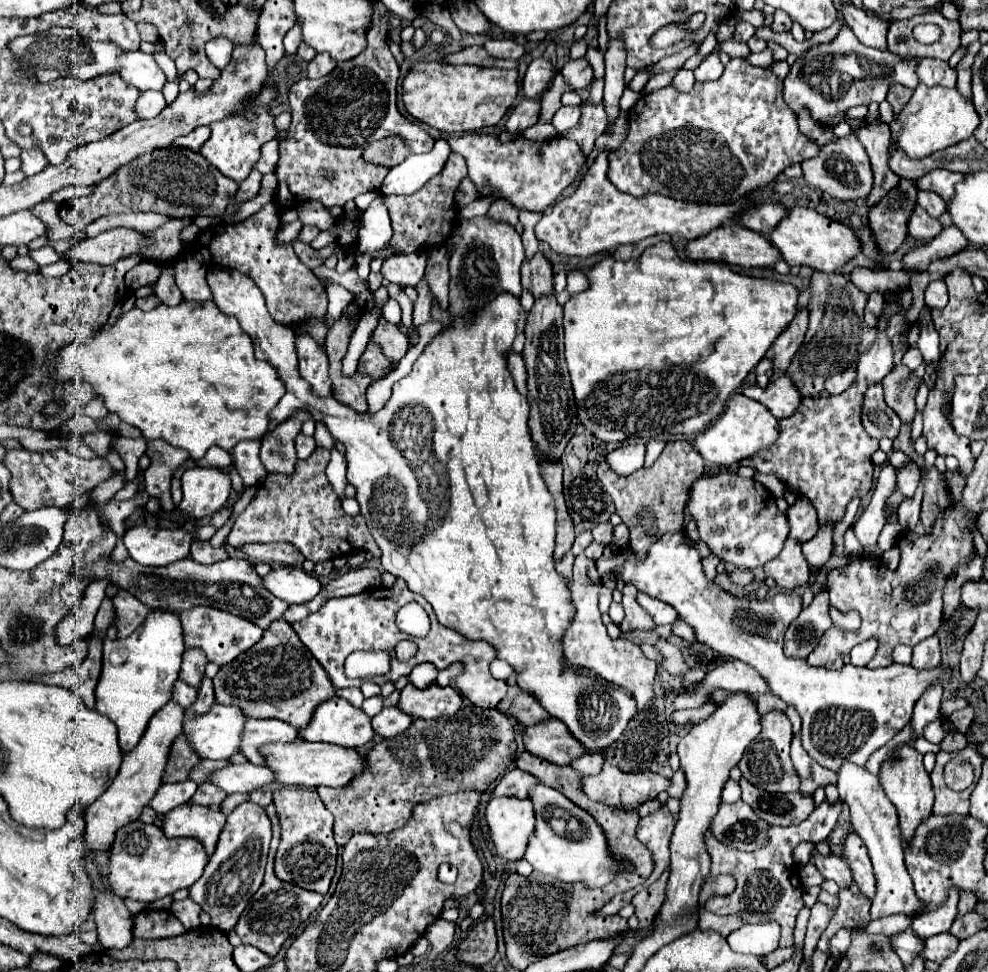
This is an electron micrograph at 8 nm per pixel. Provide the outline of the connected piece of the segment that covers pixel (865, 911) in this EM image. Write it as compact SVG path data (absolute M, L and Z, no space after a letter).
M848 888L842 890L842 904L838 906L834 918L830 920L828 928L824 930L824 934L818 940L818 950L824 952L826 956L832 956L830 952L830 938L842 930L842 928L862 928L866 926L872 918L870 918L870 900L862 898L862 896L854 896Z

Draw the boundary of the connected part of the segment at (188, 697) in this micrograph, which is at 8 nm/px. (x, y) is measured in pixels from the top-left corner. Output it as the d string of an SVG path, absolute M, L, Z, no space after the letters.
M176 680L174 682L172 700L178 702L182 708L188 708L190 704L194 704L194 696L196 696L196 690L190 688L186 682L182 682L182 680Z

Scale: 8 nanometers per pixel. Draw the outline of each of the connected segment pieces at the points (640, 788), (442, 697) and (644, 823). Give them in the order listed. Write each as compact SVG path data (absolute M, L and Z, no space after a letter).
M604 762L600 774L582 776L584 794L590 800L608 804L610 808L616 808L616 810L622 810L622 808L624 810L636 810L640 804L654 800L660 792L668 790L668 786L670 786L670 778L666 778L666 776L660 776L660 774L654 774L654 772L622 772L608 762Z
M408 684L400 692L398 708L414 720L416 718L430 720L458 712L458 708L462 708L462 696L458 696L458 692L450 686L438 688L432 684L426 690L418 690L418 688L410 688Z
M660 808L652 816L640 818L636 828L636 838L652 852L656 872L652 878L658 878L670 864L670 838L675 827L675 819L666 808Z

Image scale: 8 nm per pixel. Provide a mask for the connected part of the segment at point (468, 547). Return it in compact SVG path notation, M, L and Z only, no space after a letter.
M210 268L208 270L208 284L210 284L210 290L214 294L216 306L224 314L232 314L242 324L242 330L252 338L254 356L258 356L258 360L270 362L278 370L280 380L286 384L286 394L278 400L278 404L274 406L274 410L270 410L270 414L268 414L268 432L266 434L270 434L276 426L280 426L282 422L286 422L294 414L294 410L306 410L306 412L312 414L312 418L316 422L324 422L326 428L330 430L330 434L334 436L334 440L342 442L344 448L346 448L346 464L348 464L346 478L356 488L356 500L360 504L360 514L366 518L366 524L370 528L370 534L374 536L376 544L382 550L382 558L380 560L382 560L384 570L388 570L396 578L402 578L412 592L422 594L430 602L430 606L434 608L434 614L436 614L436 618L438 618L438 622L442 626L460 632L468 640L484 640L484 642L488 642L496 650L496 658L506 660L514 668L514 672L518 674L518 678L516 678L518 686L524 692L530 692L550 716L562 720L568 726L570 734L584 746L586 754L608 750L622 736L622 732L626 730L628 722L636 714L636 700L634 700L634 696L628 690L624 690L624 688L620 688L620 686L616 686L612 682L606 682L604 680L604 684L602 684L602 678L590 680L590 676L586 676L582 672L576 672L576 670L566 670L566 666L552 666L552 664L564 664L562 636L564 636L566 628L570 626L576 608L572 604L566 578L560 576L554 570L554 556L552 556L552 552L554 552L554 534L556 534L556 530L554 530L556 528L554 526L554 522L556 522L554 498L548 492L546 482L544 482L544 478L540 474L540 464L538 464L538 458L536 458L536 448L534 448L534 442L530 440L530 432L528 432L528 426L526 426L526 420L528 420L528 402L526 402L526 396L522 396L516 390L514 380L512 380L512 376L508 372L508 366L506 366L506 354L512 348L512 342L514 342L516 334L524 332L524 326L526 326L526 318L524 318L526 314L520 308L520 302L514 296L510 296L510 294L500 294L492 304L488 304L478 316L470 318L468 322L464 322L464 320L452 320L454 322L454 328L440 332L426 346L426 350L422 352L422 356L414 362L412 372L406 378L398 380L392 386L392 396L384 404L384 408L378 410L378 412L374 412L374 414L370 414L370 412L360 414L360 412L354 412L350 406L340 404L334 396L320 398L320 396L312 394L310 384L298 372L298 356L296 356L296 348L294 348L294 328L292 326L278 324L278 322L272 320L272 316L268 314L268 310L264 306L262 292L254 286L254 282L248 276L242 276L238 270L230 270L230 268Z

